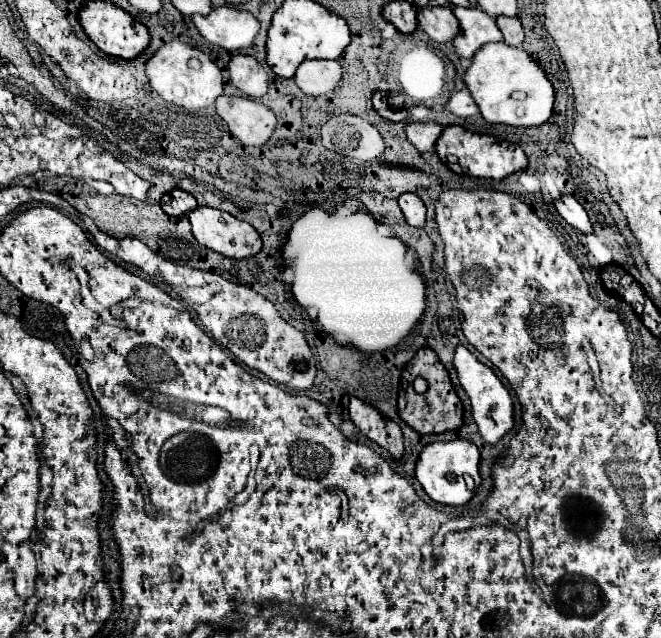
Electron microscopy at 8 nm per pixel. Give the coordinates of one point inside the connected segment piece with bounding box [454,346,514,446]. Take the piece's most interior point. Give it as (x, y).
(492, 408)

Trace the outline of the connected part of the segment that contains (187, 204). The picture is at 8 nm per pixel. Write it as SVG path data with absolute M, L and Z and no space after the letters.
M172 190L168 194L162 196L162 210L168 216L180 216L180 214L190 214L192 210L196 210L198 202L192 194L184 192L184 190Z

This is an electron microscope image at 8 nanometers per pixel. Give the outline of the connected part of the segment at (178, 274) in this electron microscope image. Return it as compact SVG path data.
M96 230L96 242L110 254L118 256L120 260L142 268L146 274L156 276L160 272L160 280L170 284L176 294L198 312L206 330L224 346L228 348L244 366L266 374L270 380L284 384L292 390L308 390L316 378L316 360L306 342L306 336L292 328L274 308L270 300L256 294L248 286L232 284L218 274L178 266L170 260L160 260L144 242L136 238L114 238L110 234L102 234Z

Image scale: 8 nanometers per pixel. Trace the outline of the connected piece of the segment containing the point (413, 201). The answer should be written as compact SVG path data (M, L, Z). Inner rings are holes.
M402 194L398 198L398 204L404 212L404 218L410 226L424 226L426 222L426 206L416 194Z

